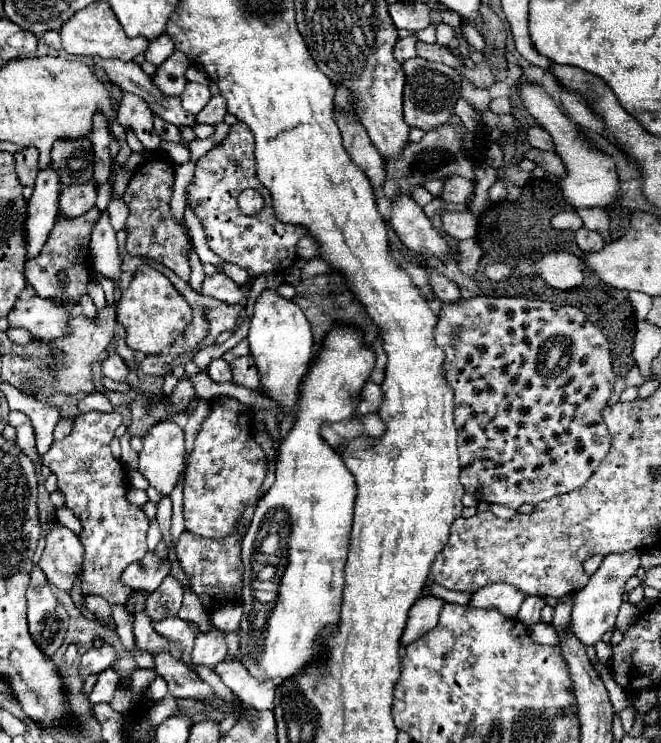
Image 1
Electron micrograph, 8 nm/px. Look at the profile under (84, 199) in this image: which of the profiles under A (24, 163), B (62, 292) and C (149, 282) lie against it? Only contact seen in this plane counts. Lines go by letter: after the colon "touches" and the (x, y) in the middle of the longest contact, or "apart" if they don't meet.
A: apart
B: touches (78, 215)
C: apart

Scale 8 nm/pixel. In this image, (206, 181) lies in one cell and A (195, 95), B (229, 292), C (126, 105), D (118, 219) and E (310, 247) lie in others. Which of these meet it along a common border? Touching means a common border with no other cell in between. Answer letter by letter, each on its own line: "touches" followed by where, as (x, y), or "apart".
A: apart
B: touches (241, 291)
C: apart
D: apart
E: touches (296, 246)

